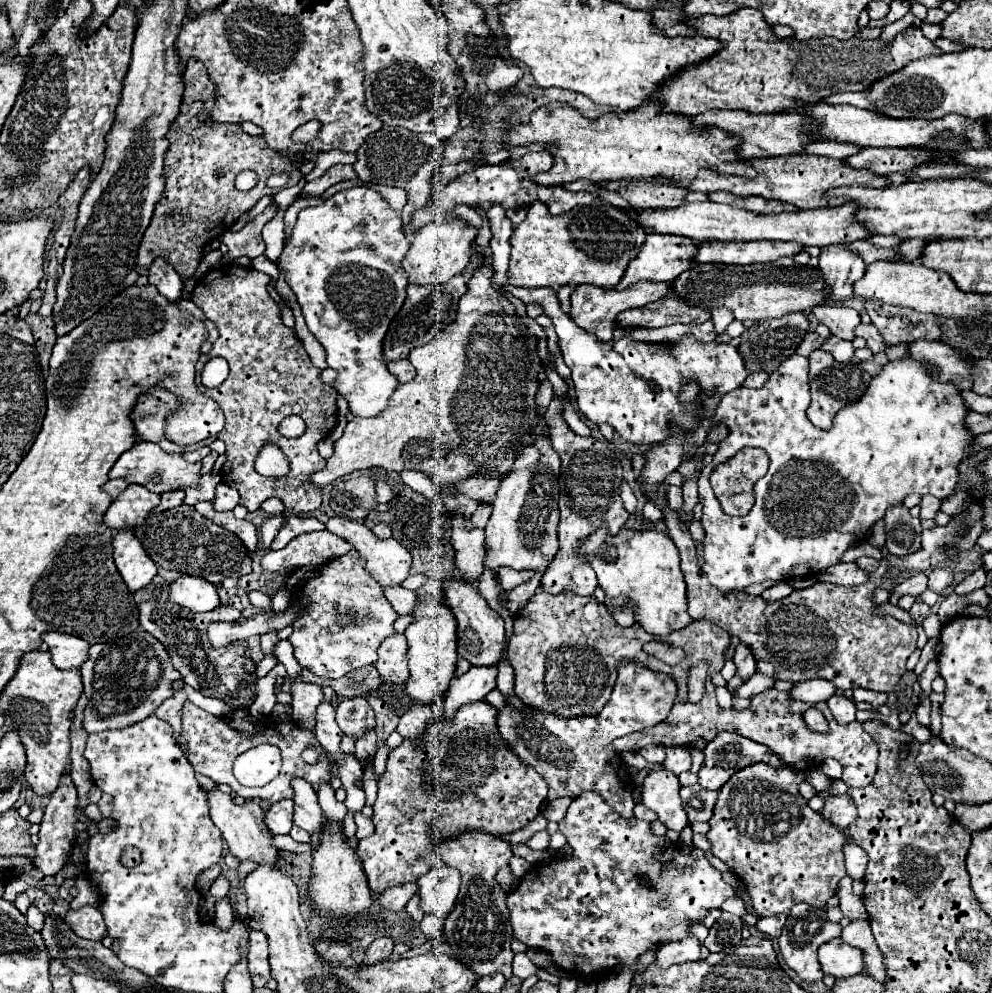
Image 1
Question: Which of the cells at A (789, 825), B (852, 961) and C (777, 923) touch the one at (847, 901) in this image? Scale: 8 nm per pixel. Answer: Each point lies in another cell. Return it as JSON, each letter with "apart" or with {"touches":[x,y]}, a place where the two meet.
{"A":{"touches":[839,882]},"B":"apart","C":"apart"}

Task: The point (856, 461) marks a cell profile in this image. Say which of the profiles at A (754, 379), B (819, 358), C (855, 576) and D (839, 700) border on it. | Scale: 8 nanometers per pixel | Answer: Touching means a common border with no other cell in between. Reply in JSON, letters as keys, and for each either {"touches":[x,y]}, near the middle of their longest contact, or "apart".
{"A":{"touches":[758,387]},"B":{"touches":[808,367]},"C":{"touches":[827,567]},"D":"apart"}

